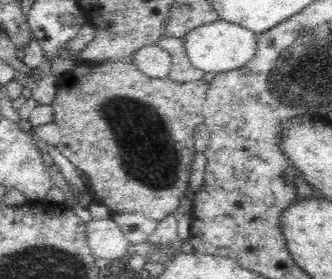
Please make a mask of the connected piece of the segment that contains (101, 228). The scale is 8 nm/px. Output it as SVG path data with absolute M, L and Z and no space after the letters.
M112 218L86 223L85 239L95 258L112 261L127 254L130 243Z

